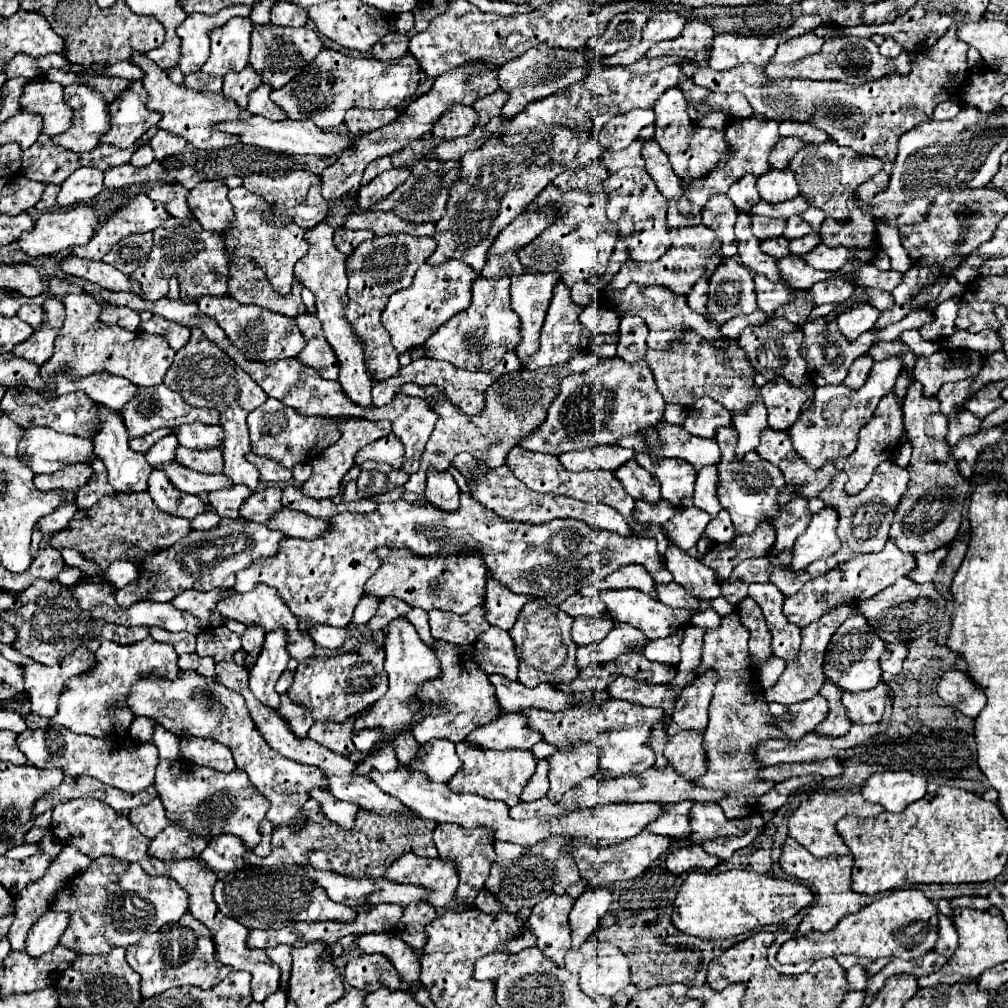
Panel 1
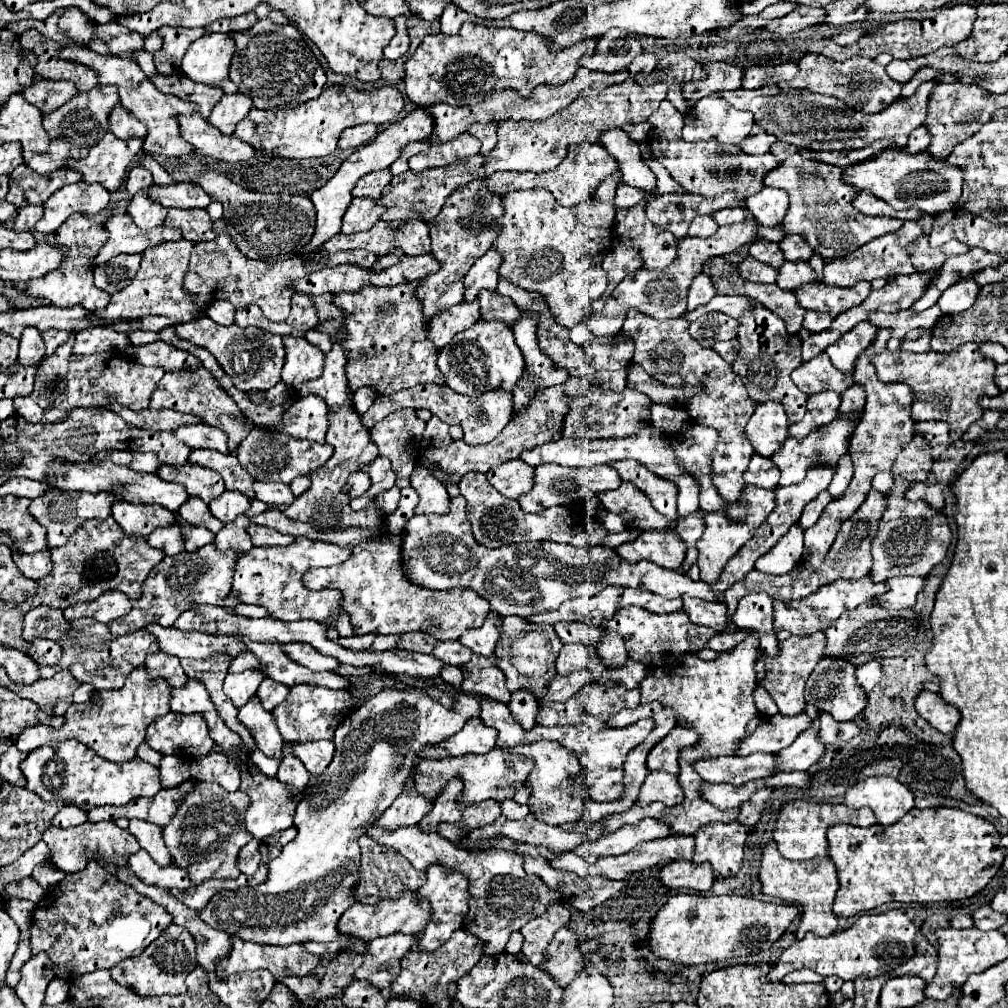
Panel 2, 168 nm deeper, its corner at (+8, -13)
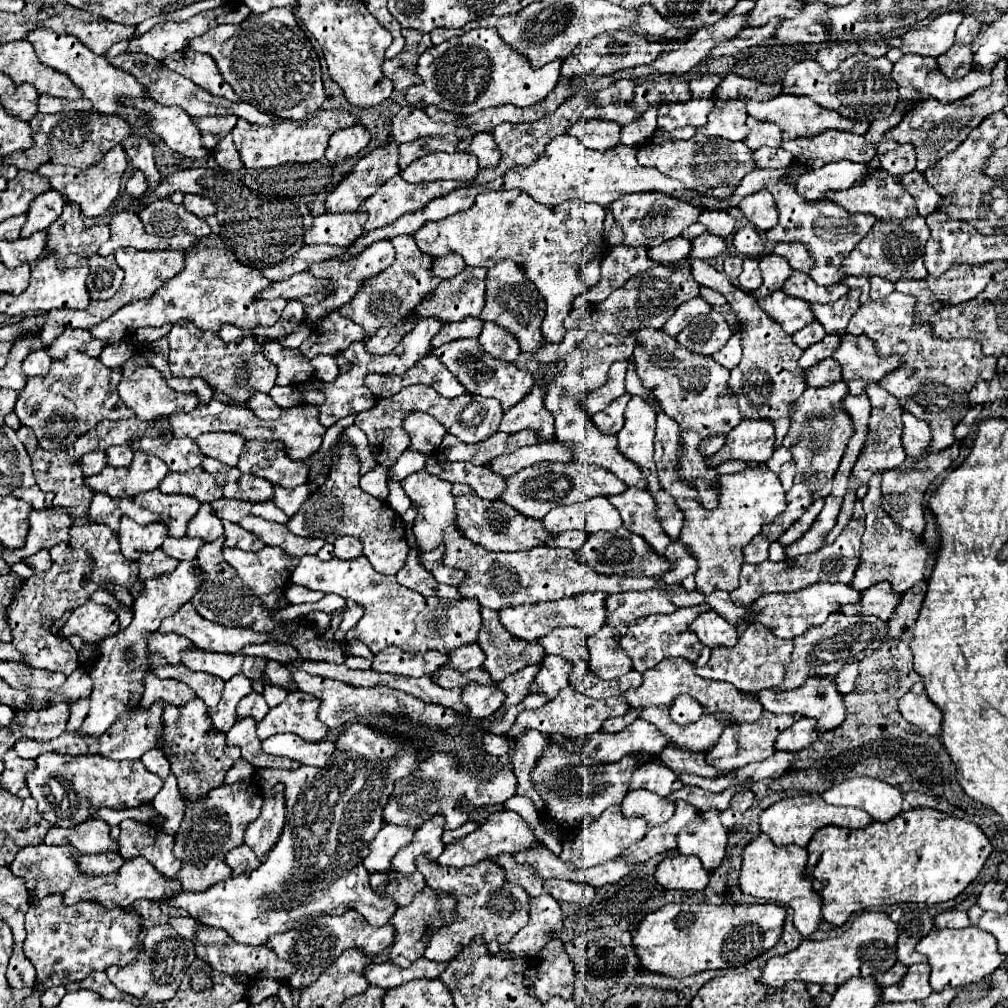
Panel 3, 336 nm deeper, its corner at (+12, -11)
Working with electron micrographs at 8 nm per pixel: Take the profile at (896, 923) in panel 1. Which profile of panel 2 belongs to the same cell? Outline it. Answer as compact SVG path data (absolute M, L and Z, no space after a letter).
M897 909L881 915L861 915L853 927L843 929L835 935L815 937L813 933L809 933L805 939L795 941L781 953L775 967L771 967L765 979L767 982L781 981L787 973L803 967L813 969L823 977L835 975L843 981L855 981L861 975L879 977L897 969L901 963L909 961L915 955L913 939L917 931L919 929L913 925L913 921Z

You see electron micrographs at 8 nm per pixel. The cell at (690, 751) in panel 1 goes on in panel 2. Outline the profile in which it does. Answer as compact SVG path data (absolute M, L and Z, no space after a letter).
M653 771L645 777L645 783L641 785L641 793L635 803L641 803L641 807L661 801L665 807L675 807L683 799L681 785L677 777L665 773L665 771Z

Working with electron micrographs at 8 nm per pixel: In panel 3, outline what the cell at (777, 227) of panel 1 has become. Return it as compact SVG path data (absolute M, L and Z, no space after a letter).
M775 253L761 257L759 269L763 273L763 285L761 285L761 289L751 292L753 297L765 297L765 295L773 293L775 289L781 289L781 283L785 283L785 277L789 277L789 273L793 273L793 269L785 261L785 257L775 255Z

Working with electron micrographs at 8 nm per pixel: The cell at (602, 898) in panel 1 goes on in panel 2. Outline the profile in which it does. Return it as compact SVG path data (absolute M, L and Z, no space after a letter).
M563 927L555 933L553 941L545 949L545 963L539 963L559 987L567 987L583 969L585 961L577 949L577 937L569 927Z

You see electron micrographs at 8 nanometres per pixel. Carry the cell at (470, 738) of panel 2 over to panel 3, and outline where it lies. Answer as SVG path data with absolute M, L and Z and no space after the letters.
M481 733L481 745L489 755L501 757L509 751L509 739L503 735L493 735L493 733Z

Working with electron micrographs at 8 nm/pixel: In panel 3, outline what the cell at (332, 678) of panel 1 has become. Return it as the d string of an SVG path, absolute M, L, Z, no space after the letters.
M289 691L289 695L277 707L269 709L263 721L257 723L259 739L267 739L277 733L295 733L305 741L323 741L329 727L317 719L317 711L321 707L321 699L301 693Z

